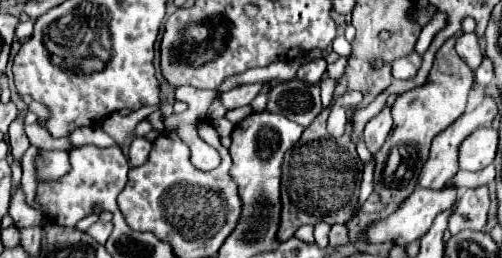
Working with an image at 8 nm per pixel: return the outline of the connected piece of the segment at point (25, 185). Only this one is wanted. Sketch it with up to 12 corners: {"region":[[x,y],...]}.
{"region":[[31,145],[22,158],[22,190],[29,206],[47,216],[35,202],[35,160],[38,149]]}

